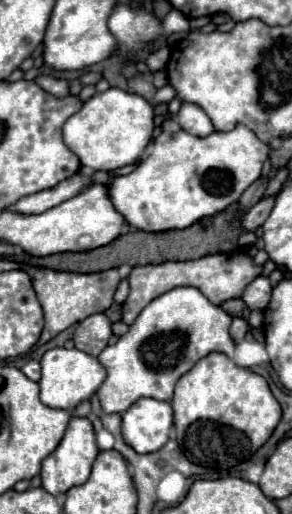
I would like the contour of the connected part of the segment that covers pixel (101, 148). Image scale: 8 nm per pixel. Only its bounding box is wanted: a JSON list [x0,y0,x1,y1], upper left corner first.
[64,88,154,170]

